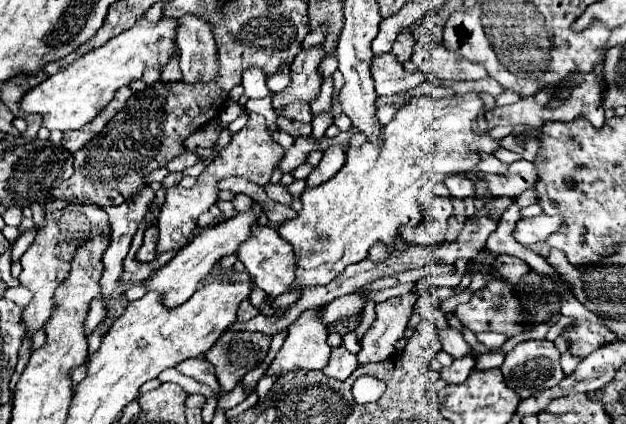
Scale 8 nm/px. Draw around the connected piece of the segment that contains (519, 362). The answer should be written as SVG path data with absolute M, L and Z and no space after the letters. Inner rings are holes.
M525 341L507 353L501 371L505 381L517 393L521 389L549 389L557 385L565 373L559 365L561 353L551 341Z

